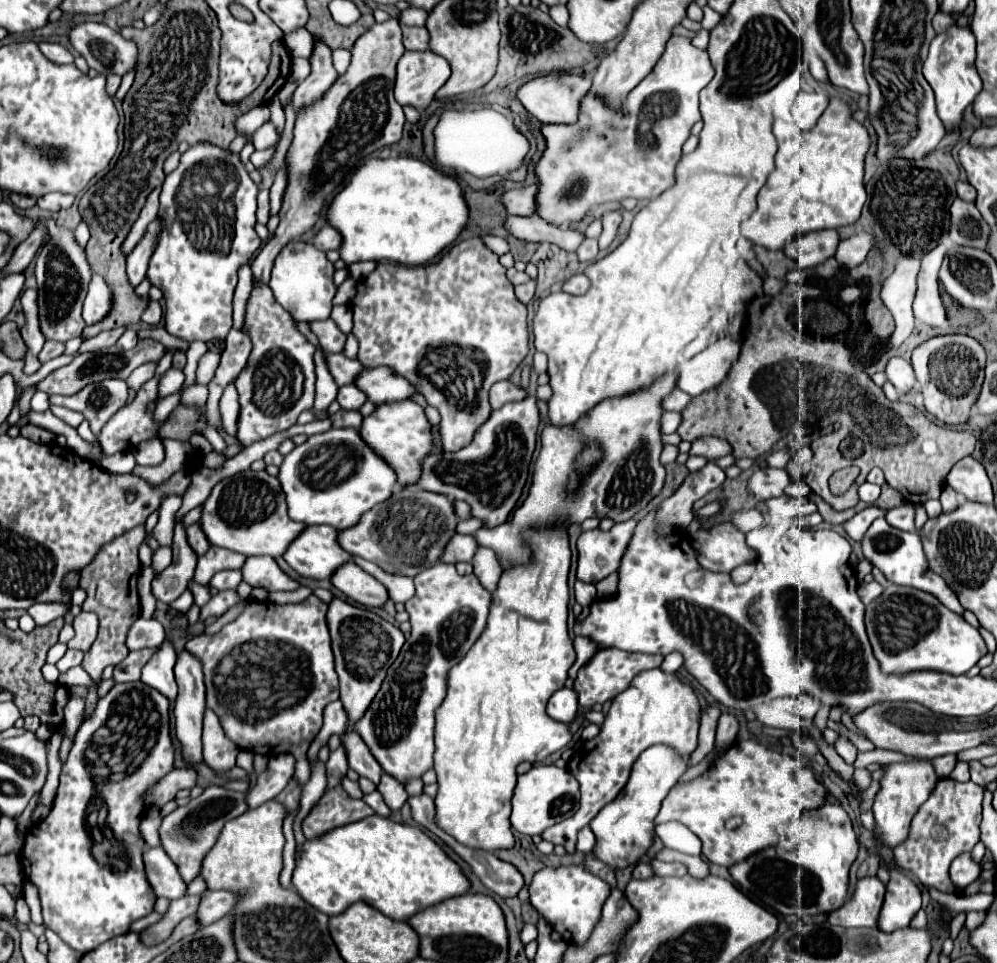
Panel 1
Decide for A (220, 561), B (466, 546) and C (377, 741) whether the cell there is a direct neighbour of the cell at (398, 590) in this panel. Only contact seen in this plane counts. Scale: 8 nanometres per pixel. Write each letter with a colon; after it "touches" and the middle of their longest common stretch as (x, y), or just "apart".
A: apart
B: apart
C: touches (414, 591)

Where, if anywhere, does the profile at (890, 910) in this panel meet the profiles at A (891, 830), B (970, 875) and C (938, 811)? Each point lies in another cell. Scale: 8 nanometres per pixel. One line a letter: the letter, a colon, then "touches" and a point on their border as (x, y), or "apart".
A: apart
B: apart
C: touches (909, 875)

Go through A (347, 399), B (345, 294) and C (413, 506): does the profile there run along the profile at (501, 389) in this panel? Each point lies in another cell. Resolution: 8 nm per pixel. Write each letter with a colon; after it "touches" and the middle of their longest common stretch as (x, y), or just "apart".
A: apart
B: apart
C: apart

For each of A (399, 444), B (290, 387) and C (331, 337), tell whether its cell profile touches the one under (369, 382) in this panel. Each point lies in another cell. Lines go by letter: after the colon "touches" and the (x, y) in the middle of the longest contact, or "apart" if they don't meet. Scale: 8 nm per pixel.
A: touches (393, 400)
B: apart
C: apart

